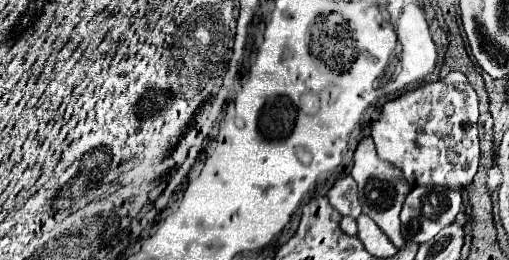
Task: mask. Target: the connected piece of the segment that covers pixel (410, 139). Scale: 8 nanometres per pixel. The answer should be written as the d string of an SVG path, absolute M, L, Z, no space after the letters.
M452 71L434 83L424 83L422 87L384 103L378 121L372 125L372 139L380 159L398 167L412 187L442 185L462 191L472 183L480 163L476 123L476 91L466 75Z

